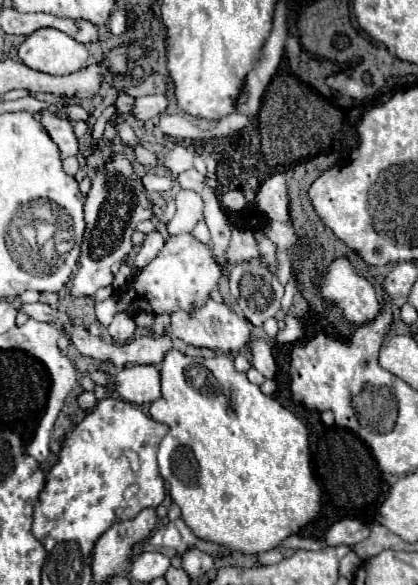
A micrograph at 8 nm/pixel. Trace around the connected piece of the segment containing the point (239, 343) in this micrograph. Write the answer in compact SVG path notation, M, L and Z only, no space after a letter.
M210 300L202 308L198 308L194 312L194 318L190 318L186 312L172 312L170 326L166 326L166 334L170 338L178 338L178 340L182 340L190 346L198 346L198 348L212 348L212 350L224 352L224 354L234 354L234 352L242 350L250 340L250 330L252 330L252 324L246 318L240 318L230 306L218 304L214 300Z

